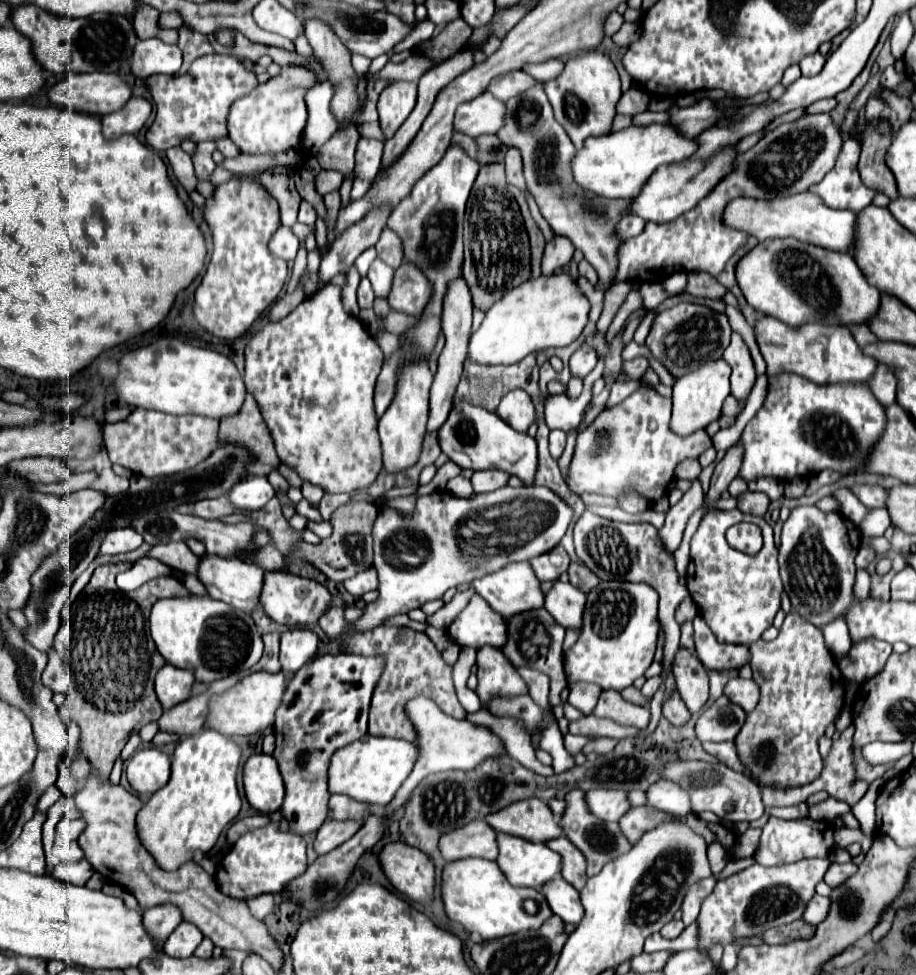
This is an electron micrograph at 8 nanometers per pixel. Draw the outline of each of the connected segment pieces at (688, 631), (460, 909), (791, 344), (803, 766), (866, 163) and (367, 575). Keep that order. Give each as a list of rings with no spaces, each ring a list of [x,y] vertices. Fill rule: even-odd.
[[[686,621],[686,623],[682,623],[680,629],[682,629],[682,639],[680,639],[680,643],[682,643],[684,647],[688,647],[688,649],[694,649],[693,622]]]
[[[460,859],[448,863],[442,873],[442,899],[450,921],[460,923],[468,933],[480,933],[484,941],[514,935],[516,931],[536,929],[548,917],[552,917],[552,911],[542,891],[510,885],[498,863],[488,859]],[[526,899],[532,899],[536,903],[538,911],[534,915],[524,909]]]
[[[760,317],[756,323],[756,341],[766,359],[768,377],[780,373],[796,373],[814,383],[870,383],[878,361],[862,353],[848,327],[828,327],[810,323],[798,329],[784,325],[774,317]]]
[[[788,613],[784,625],[774,641],[762,641],[750,645],[750,665],[754,671],[754,679],[760,685],[760,703],[754,711],[748,713],[740,735],[736,735],[736,749],[744,769],[748,769],[750,777],[758,787],[802,787],[802,783],[812,783],[822,771],[822,757],[818,753],[818,739],[824,735],[826,727],[836,723],[838,713],[844,705],[844,677],[836,665],[834,655],[824,643],[822,629],[808,623],[808,619],[800,619],[796,613]]]
[[[888,119],[868,121],[864,125],[854,125],[852,129],[860,135],[858,141],[862,145],[860,163],[858,163],[862,183],[876,193],[884,193],[886,197],[890,197],[890,201],[898,199],[900,195],[898,195],[896,179],[888,169],[888,165],[884,163],[884,155],[894,137],[890,121]]]
[[[370,567],[368,571],[360,571],[360,575],[354,575],[352,579],[344,581],[346,591],[350,591],[352,595],[364,595],[366,591],[372,591],[378,587],[378,575],[376,569]]]

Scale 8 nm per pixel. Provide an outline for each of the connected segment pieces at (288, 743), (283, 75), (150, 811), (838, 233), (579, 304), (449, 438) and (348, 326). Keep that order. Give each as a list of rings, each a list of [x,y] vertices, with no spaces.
[[[320,655],[304,665],[290,679],[284,703],[276,713],[274,757],[286,785],[282,813],[288,819],[292,833],[312,833],[328,819],[328,763],[330,757],[352,741],[358,741],[368,731],[370,697],[380,677],[382,657],[362,655]]]
[[[284,65],[278,77],[258,83],[250,95],[238,99],[228,111],[228,135],[242,153],[250,155],[276,155],[296,151],[304,155],[304,127],[308,123],[308,107],[304,95],[318,83],[314,71],[302,65]]]
[[[204,729],[200,735],[180,739],[172,757],[170,781],[148,799],[136,823],[142,845],[154,855],[162,869],[174,871],[190,861],[196,851],[210,851],[224,827],[236,819],[240,811],[236,787],[240,757],[242,747],[214,729]]]
[[[800,193],[786,199],[776,201],[754,201],[754,199],[734,199],[728,203],[724,211],[724,223],[734,229],[748,231],[750,235],[758,237],[760,241],[766,239],[784,239],[794,237],[804,243],[812,243],[830,251],[842,251],[850,253],[856,243],[856,221],[858,215],[852,211],[836,211],[826,207],[820,197],[814,193]]]
[[[540,275],[538,279],[528,279],[512,287],[512,291],[488,309],[478,331],[470,335],[468,355],[480,365],[510,365],[538,349],[570,345],[582,333],[588,311],[590,303],[570,275]]]
[[[454,403],[448,421],[438,431],[442,451],[462,469],[500,469],[516,475],[524,485],[534,483],[538,467],[538,443],[528,433],[518,433],[508,427],[496,413],[484,411],[470,403]]]
[[[326,285],[322,289],[318,289],[312,297],[306,297],[290,315],[286,315],[282,321],[278,323],[268,323],[264,325],[252,339],[250,343],[246,345],[246,373],[244,373],[244,383],[246,383],[246,389],[256,397],[258,405],[260,405],[260,411],[262,411],[262,417],[272,433],[272,439],[274,439],[274,445],[276,445],[276,453],[280,457],[282,463],[288,463],[290,467],[294,467],[298,471],[298,475],[304,479],[304,481],[310,481],[314,485],[320,485],[324,487],[324,491],[328,493],[348,493],[348,491],[354,491],[354,489],[360,489],[360,487],[366,487],[370,485],[376,475],[380,473],[382,469],[382,447],[380,447],[380,439],[378,439],[378,431],[376,431],[376,415],[374,415],[374,405],[372,405],[372,393],[374,393],[374,383],[376,383],[376,377],[380,373],[380,367],[382,367],[382,349],[378,347],[378,343],[370,337],[370,333],[366,331],[364,323],[356,317],[352,317],[350,313],[344,311],[344,305],[342,305],[342,287],[338,285]]]

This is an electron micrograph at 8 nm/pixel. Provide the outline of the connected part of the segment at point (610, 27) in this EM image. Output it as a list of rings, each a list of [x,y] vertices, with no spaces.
[[[612,11],[612,15],[608,15],[608,17],[604,19],[604,31],[606,31],[608,35],[614,35],[614,33],[620,29],[622,23],[624,23],[622,15],[620,15],[618,11]]]

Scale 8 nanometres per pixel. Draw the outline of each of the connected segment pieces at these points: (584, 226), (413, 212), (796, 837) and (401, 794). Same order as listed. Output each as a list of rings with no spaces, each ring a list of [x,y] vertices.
[[[542,83],[530,87],[524,95],[506,101],[506,119],[504,127],[498,131],[498,137],[508,147],[520,149],[524,159],[524,177],[528,183],[528,191],[536,199],[540,213],[550,223],[556,235],[568,237],[574,243],[574,247],[584,253],[584,259],[598,271],[600,279],[596,287],[606,291],[618,265],[616,253],[620,243],[614,237],[614,227],[620,221],[620,211],[628,207],[628,201],[604,199],[576,187],[570,171],[570,159],[574,157],[576,147],[570,141],[564,127],[556,123],[552,105],[546,99]]]
[[[448,147],[442,161],[432,167],[424,179],[420,179],[412,193],[400,201],[400,205],[390,213],[386,227],[396,231],[406,243],[406,259],[416,263],[426,277],[434,283],[434,297],[426,305],[422,319],[408,331],[410,347],[416,347],[416,353],[430,355],[438,333],[440,333],[440,311],[442,297],[450,279],[460,273],[460,257],[462,257],[462,221],[466,201],[470,197],[472,183],[478,175],[478,161],[470,159],[460,147]]]
[[[770,817],[762,829],[754,859],[760,865],[784,865],[784,863],[794,863],[808,857],[828,857],[832,847],[834,847],[832,825],[826,821],[814,821],[810,817],[794,819],[794,821]]]
[[[416,697],[412,701],[408,701],[406,709],[408,709],[408,717],[412,719],[412,723],[416,725],[416,731],[418,731],[420,757],[418,757],[418,761],[416,761],[410,777],[404,781],[404,785],[396,793],[396,799],[386,807],[386,815],[388,817],[396,815],[396,811],[402,807],[402,803],[410,797],[410,793],[418,787],[418,783],[424,777],[428,777],[432,773],[440,773],[440,771],[450,771],[450,769],[472,771],[484,759],[500,757],[500,755],[506,755],[508,753],[504,741],[494,731],[490,731],[488,727],[474,725],[474,723],[470,723],[466,719],[458,721],[458,719],[446,715],[444,711],[440,711],[436,707],[436,703],[430,701],[430,699],[426,699],[426,697]]]

